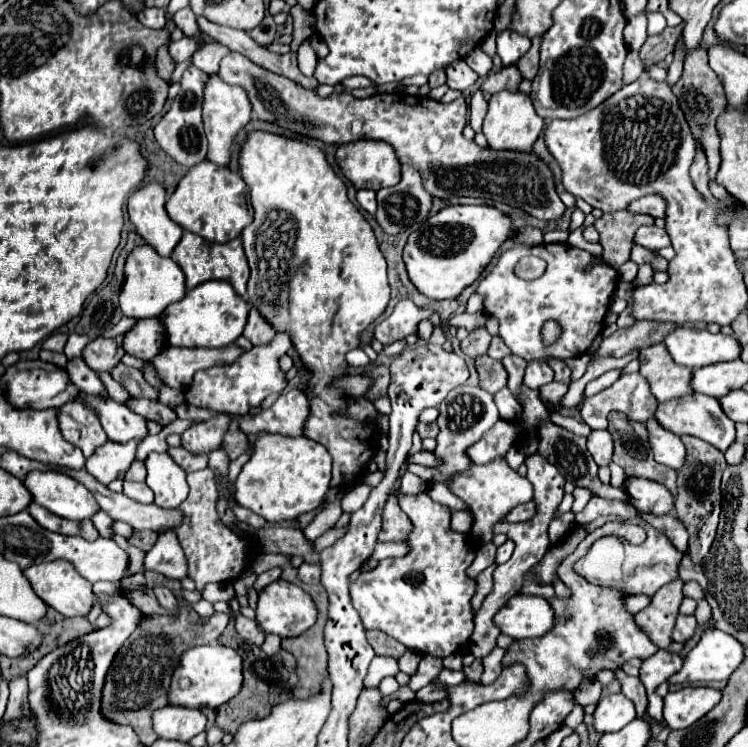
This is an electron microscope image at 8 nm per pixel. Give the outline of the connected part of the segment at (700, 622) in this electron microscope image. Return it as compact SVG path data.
M705 599L698 601L694 616L697 620L697 628L694 636L685 643L684 649L679 653L682 659L685 659L687 652L689 652L689 650L699 642L701 636L709 630L709 620L712 617L712 612L710 605Z

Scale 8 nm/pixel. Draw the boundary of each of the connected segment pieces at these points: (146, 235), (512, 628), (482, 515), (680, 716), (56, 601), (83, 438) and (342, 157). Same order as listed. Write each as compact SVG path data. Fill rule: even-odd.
M147 184L135 190L127 202L127 212L135 232L153 246L159 256L171 256L183 236L183 228L165 212L165 190L159 184Z
M515 594L493 620L503 634L515 640L539 638L553 626L553 608L545 598Z
M495 460L493 464L487 464L487 466L473 464L469 472L457 474L453 476L453 480L447 482L449 490L471 506L473 516L475 516L471 532L479 544L487 544L489 538L493 538L493 526L497 524L501 516L505 516L505 512L509 512L509 508L515 508L517 504L525 504L533 498L533 486L529 484L529 480L519 476L509 466L497 468L497 462L505 462L505 460Z
M685 686L681 690L669 692L665 698L663 718L671 730L689 728L709 710L721 702L721 690L707 686Z
M53 560L53 562L45 562L45 564L37 564L37 566L29 566L25 570L25 576L31 582L31 588L35 590L35 594L51 608L55 608L59 614L63 616L87 616L89 610L93 608L93 590L91 584L81 578L75 568L65 562L65 560Z
M79 396L57 410L57 420L63 438L79 446L85 458L89 458L95 448L107 442L107 434L101 428L97 412L87 406L85 400L79 400Z
M357 140L337 148L337 166L357 188L381 190L395 186L401 178L401 166L393 148L379 140Z

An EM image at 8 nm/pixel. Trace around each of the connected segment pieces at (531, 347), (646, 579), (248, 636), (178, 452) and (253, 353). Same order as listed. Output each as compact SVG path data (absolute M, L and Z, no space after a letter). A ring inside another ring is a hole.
M539 244L539 246L515 246L515 248L509 248L505 250L497 264L493 266L493 270L479 282L477 290L481 294L485 294L485 310L487 314L495 316L499 320L499 334L501 338L505 340L505 344L509 346L509 350L525 360L533 360L533 358L547 358L547 356L555 356L555 358L573 358L573 356L581 356L589 350L591 342L595 340L595 336L601 332L603 328L603 316L607 312L607 306L609 306L609 300L613 296L613 290L615 290L615 284L617 284L617 272L609 266L593 266L591 270L587 270L589 262L593 260L593 256L581 248L573 248L569 244ZM527 254L533 254L533 256L539 256L547 262L547 270L541 278L537 280L521 280L513 270L515 270L515 264L527 256ZM545 322L557 322L561 326L561 336L551 344L551 346L545 346L543 344L543 336L541 336L541 330L543 330L543 324Z
M635 516L631 522L645 528L647 540L643 544L631 546L629 542L625 542L619 536L613 536L613 534L603 536L599 540L595 540L591 544L591 548L587 550L587 554L573 564L573 570L575 570L575 574L583 576L585 580L589 580L593 584L615 586L615 588L621 588L625 594L653 596L663 584L667 584L679 576L677 564L681 560L681 552L671 544L671 540L663 532L649 526L639 516Z
M231 602L231 608L233 608L235 616L237 616L237 626L235 626L237 632L239 632L245 640L251 640L255 646L261 646L261 644L265 642L265 634L263 634L263 630L257 626L257 622L245 618L243 614L239 614L239 612L235 610L235 602Z
M169 448L171 458L188 474L193 471L208 467L209 456L207 454L193 454L185 448Z
M277 334L267 346L253 346L249 352L239 356L233 364L227 366L211 366L193 376L193 382L187 390L187 402L211 408L227 414L249 414L251 408L257 408L269 394L281 392L287 382L283 372L279 370L279 358L291 350L289 336Z

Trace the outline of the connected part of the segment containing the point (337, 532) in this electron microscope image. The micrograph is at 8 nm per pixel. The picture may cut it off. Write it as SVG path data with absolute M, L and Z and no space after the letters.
M345 524L345 526L341 526L341 528L331 528L331 530L327 530L323 535L318 537L314 541L314 548L317 552L322 551L324 548L331 546L331 544L335 544L339 538L343 538L345 536L345 532L347 532L347 528L349 528L349 524Z

